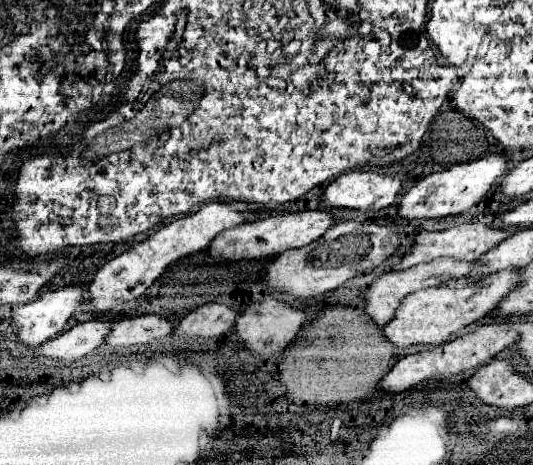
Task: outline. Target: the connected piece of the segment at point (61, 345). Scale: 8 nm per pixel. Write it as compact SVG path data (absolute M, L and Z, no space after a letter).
M92 320L76 324L74 328L50 338L48 342L36 348L36 356L54 358L54 360L78 360L104 344L104 336L110 330L110 322Z

